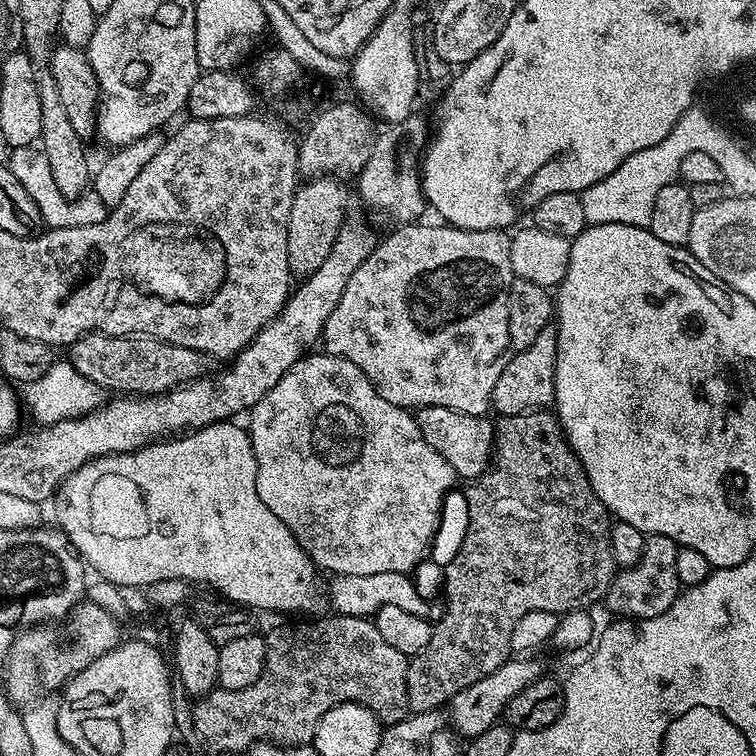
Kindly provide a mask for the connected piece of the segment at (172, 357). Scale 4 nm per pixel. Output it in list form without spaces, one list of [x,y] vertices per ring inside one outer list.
[[[89,332],[71,344],[70,352],[74,370],[89,376],[99,388],[114,392],[112,394],[135,394],[140,398],[173,392],[183,384],[203,380],[214,368],[213,357],[205,352],[139,334],[107,336],[101,332]]]

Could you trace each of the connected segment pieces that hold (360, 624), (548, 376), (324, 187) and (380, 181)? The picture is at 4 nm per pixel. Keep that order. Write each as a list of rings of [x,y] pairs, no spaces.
[[[331,615],[309,619],[312,620],[309,624],[284,624],[277,632],[267,633],[266,666],[262,670],[262,678],[258,678],[254,686],[233,692],[217,686],[199,697],[192,712],[201,741],[208,743],[216,752],[236,754],[244,753],[253,744],[265,742],[281,746],[308,746],[312,743],[312,735],[322,714],[339,704],[366,706],[384,726],[397,724],[409,715],[406,694],[409,657],[386,643],[386,638],[378,634],[378,626],[369,617]]]
[[[549,326],[538,333],[538,338],[530,346],[519,349],[516,356],[507,357],[502,374],[492,391],[491,407],[497,408],[500,416],[517,416],[527,412],[548,410],[556,403],[556,329]]]
[[[317,176],[301,183],[292,195],[286,250],[288,270],[293,277],[303,278],[314,274],[314,270],[318,270],[318,266],[322,266],[330,255],[334,238],[338,238],[338,230],[349,215],[348,192],[340,184],[343,183],[332,176]]]
[[[413,114],[402,122],[385,127],[374,142],[374,151],[370,154],[366,166],[362,166],[355,181],[360,191],[360,200],[376,212],[388,212],[388,216],[397,225],[414,224],[426,212],[424,186],[420,178],[422,153],[430,139],[430,124],[419,114]]]

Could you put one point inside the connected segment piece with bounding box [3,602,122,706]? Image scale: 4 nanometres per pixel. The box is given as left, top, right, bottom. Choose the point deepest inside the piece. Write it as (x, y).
(43, 659)

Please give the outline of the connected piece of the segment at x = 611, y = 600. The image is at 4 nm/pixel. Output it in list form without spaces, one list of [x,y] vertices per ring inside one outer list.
[[[648,536],[640,561],[634,566],[617,571],[612,584],[608,587],[606,605],[608,604],[609,610],[617,612],[620,615],[617,617],[631,618],[636,622],[649,620],[658,614],[666,614],[666,610],[674,606],[676,597],[682,591],[674,562],[677,547],[673,540],[665,536]]]

